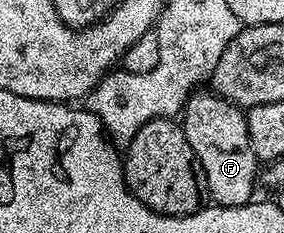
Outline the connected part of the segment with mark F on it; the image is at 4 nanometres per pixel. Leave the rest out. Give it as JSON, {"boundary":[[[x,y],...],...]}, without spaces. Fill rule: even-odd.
{"boundary":[[[196,91],[183,108],[182,124],[190,147],[194,147],[196,158],[208,184],[207,196],[217,205],[238,207],[253,200],[252,192],[258,185],[258,162],[254,147],[250,147],[250,131],[245,110],[232,101],[218,96],[214,91]]]}

